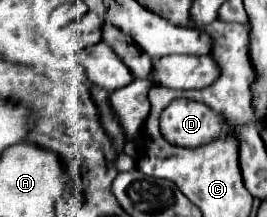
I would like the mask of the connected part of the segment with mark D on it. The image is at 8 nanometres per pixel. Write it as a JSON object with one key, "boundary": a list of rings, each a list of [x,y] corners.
{"boundary":[[[175,99],[163,113],[159,129],[167,141],[183,147],[199,147],[219,137],[223,125],[205,105],[189,99]]]}

